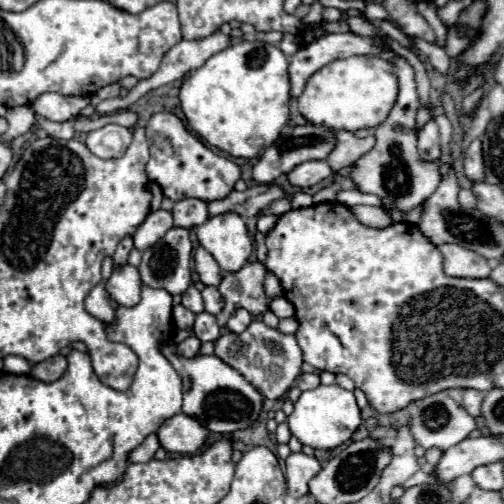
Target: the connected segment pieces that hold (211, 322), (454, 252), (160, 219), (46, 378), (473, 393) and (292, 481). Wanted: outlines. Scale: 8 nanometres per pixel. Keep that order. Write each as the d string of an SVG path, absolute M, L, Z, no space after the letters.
M208 312L198 314L194 322L194 334L200 342L214 342L220 336L220 326L216 324L216 316Z
M442 244L438 250L444 256L444 272L448 276L460 278L486 278L490 274L490 264L484 256L458 246L458 244Z
M166 210L150 212L144 220L144 224L134 234L134 248L148 250L156 240L160 240L170 228L172 228L172 214Z
M52 356L36 366L32 366L32 372L30 376L34 376L36 380L42 380L42 382L56 382L58 378L62 378L62 374L66 372L66 358L64 356Z
M464 390L464 398L462 398L462 406L468 410L468 414L478 416L480 414L480 404L482 404L484 392L480 390Z
M292 452L286 458L286 482L288 494L300 498L308 492L308 482L320 472L320 464L314 456L306 456L302 452Z

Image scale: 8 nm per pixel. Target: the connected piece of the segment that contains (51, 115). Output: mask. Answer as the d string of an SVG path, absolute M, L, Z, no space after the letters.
M42 94L32 102L36 114L52 122L64 122L76 118L90 104L90 96L66 96L66 94Z

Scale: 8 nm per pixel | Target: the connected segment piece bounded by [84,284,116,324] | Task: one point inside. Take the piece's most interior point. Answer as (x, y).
(97, 304)

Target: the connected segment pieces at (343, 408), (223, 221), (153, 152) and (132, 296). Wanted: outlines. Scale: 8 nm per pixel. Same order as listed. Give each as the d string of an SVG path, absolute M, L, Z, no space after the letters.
M320 384L314 390L302 392L298 402L294 404L292 416L288 416L290 432L302 444L308 444L316 450L332 450L332 448L344 444L346 440L350 440L350 436L358 430L360 424L362 424L362 416L360 416L360 408L356 404L354 392L344 390L338 384L332 384L332 386Z
M234 212L208 218L198 228L198 242L214 256L224 272L240 270L252 254L248 230L242 218Z
M172 112L154 114L146 124L146 136L150 142L150 160L146 164L148 178L160 184L164 196L170 200L200 198L204 202L214 202L234 192L234 184L240 180L240 166L206 148Z
M130 264L114 268L112 276L106 282L106 290L110 292L112 300L116 300L120 306L136 306L142 294L138 270Z

